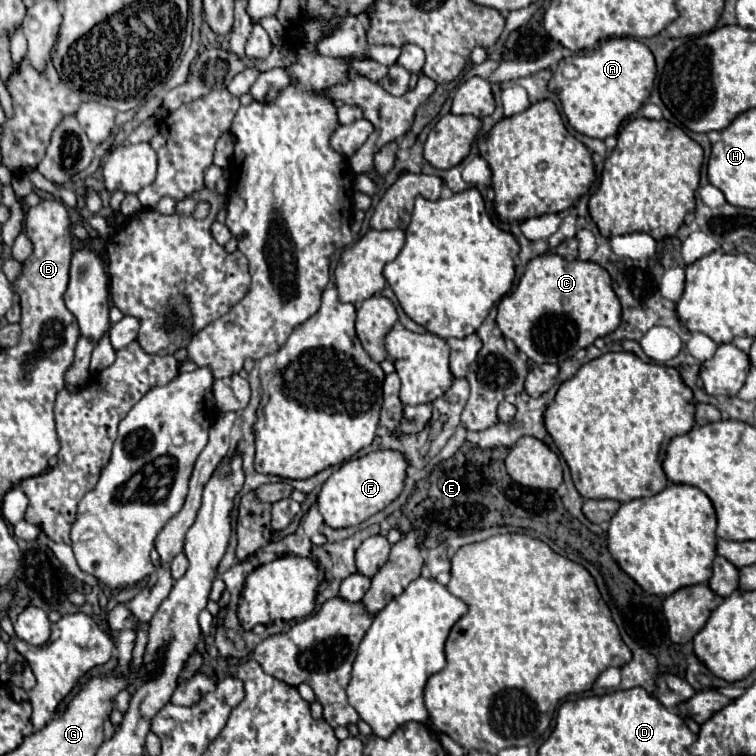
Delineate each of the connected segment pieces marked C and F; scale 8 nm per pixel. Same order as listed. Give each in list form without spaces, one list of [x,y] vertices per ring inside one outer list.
[[[554,252],[542,254],[528,262],[524,276],[514,292],[506,294],[498,304],[498,318],[496,324],[504,338],[510,338],[520,352],[524,352],[532,362],[544,364],[560,364],[566,358],[572,358],[578,350],[588,348],[596,338],[614,332],[620,326],[622,308],[620,300],[612,290],[610,274],[598,266],[596,262],[582,262],[582,260],[568,260]]]
[[[376,450],[362,458],[354,458],[344,462],[322,486],[318,494],[318,510],[324,516],[324,522],[330,528],[346,528],[358,526],[372,514],[384,510],[390,502],[394,502],[406,480],[408,460],[398,450]]]

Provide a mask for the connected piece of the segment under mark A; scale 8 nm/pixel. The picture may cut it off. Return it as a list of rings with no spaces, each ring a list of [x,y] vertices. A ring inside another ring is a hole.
[[[610,38],[594,52],[562,60],[556,68],[552,68],[552,72],[550,90],[560,96],[568,124],[580,134],[604,140],[608,136],[616,136],[622,120],[632,116],[650,96],[656,80],[656,62],[644,42],[636,38]],[[564,64],[574,64],[578,68],[578,78],[568,80],[562,74]]]

